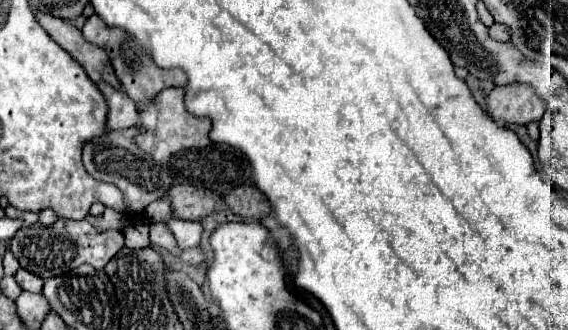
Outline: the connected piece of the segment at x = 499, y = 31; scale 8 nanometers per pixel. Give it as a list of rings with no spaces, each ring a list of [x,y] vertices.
[[[495,23],[495,25],[489,27],[489,35],[491,35],[493,39],[497,39],[497,41],[509,41],[509,39],[511,39],[511,29],[509,29],[507,25]]]

